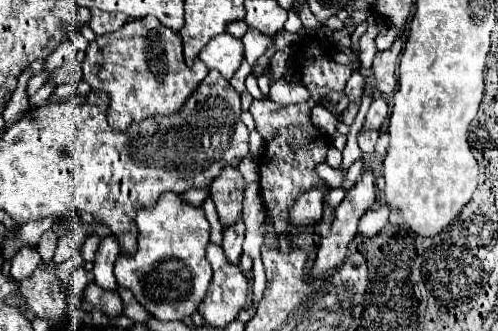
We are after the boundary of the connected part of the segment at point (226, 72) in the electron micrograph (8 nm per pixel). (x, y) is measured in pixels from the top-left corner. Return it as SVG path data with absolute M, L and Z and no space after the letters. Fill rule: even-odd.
M222 33L214 37L198 55L208 69L220 71L226 79L234 75L234 71L240 67L240 61L244 57L244 45L240 39L232 37L230 33Z

